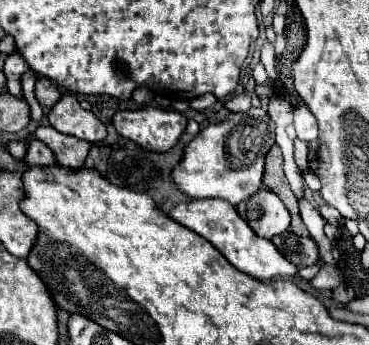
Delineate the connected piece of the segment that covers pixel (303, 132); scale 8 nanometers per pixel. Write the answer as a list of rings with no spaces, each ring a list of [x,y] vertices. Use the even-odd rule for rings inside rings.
[[[297,106],[295,108],[295,118],[293,118],[293,124],[295,124],[295,130],[297,130],[297,136],[305,142],[311,142],[317,138],[317,120],[315,116],[309,112],[307,106]]]

